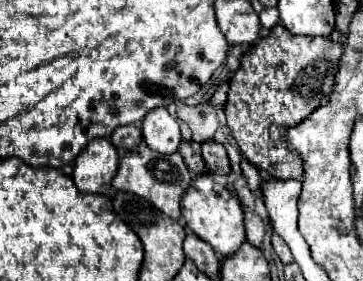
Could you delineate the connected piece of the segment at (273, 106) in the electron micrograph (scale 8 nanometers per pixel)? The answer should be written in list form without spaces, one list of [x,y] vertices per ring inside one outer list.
[[[276,24],[266,38],[244,52],[240,68],[230,78],[224,114],[240,152],[272,178],[302,178],[304,162],[288,146],[284,134],[332,94],[342,52],[342,44],[332,36],[290,36],[282,24]]]

